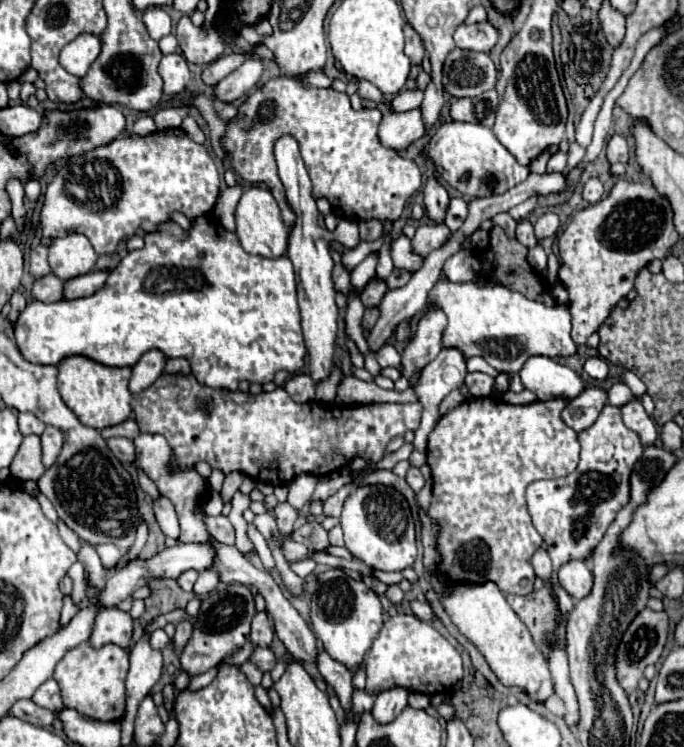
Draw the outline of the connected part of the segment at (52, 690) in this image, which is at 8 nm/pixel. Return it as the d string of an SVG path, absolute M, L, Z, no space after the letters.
M48 679L32 697L34 703L40 703L40 707L48 707L54 713L60 713L64 709L64 701L62 701L62 693L60 687L54 679Z

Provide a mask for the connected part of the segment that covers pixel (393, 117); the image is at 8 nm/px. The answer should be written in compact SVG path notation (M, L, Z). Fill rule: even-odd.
M380 101L376 107L382 111L382 123L378 135L386 147L400 151L424 135L424 119L420 109L398 113L392 111L386 101Z

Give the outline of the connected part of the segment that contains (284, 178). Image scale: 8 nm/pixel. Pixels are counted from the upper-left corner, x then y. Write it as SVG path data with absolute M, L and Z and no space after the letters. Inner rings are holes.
M282 135L274 143L274 157L278 165L278 177L284 185L286 191L286 201L290 209L296 215L296 221L292 225L290 237L288 237L288 249L286 257L294 265L296 273L296 285L298 285L298 305L300 305L300 315L302 315L302 331L304 331L304 341L310 357L310 377L314 383L320 383L330 377L332 373L332 357L334 357L334 341L336 341L336 319L338 319L338 307L334 303L334 285L332 285L332 259L328 255L328 243L338 239L336 233L322 229L318 225L318 209L316 201L312 197L312 183L308 177L308 171L304 167L304 161L300 157L298 143L292 135Z

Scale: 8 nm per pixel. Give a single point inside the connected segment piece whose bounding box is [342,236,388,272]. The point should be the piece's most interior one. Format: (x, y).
(351, 258)

